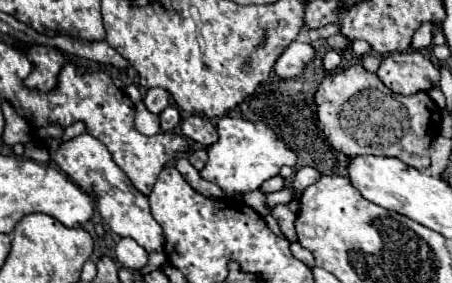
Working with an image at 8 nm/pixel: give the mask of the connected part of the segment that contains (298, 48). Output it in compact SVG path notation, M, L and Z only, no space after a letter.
M293 41L285 51L283 55L277 59L275 63L275 73L281 77L281 79L293 79L297 77L305 65L315 57L315 51L309 43L301 43L301 41Z

